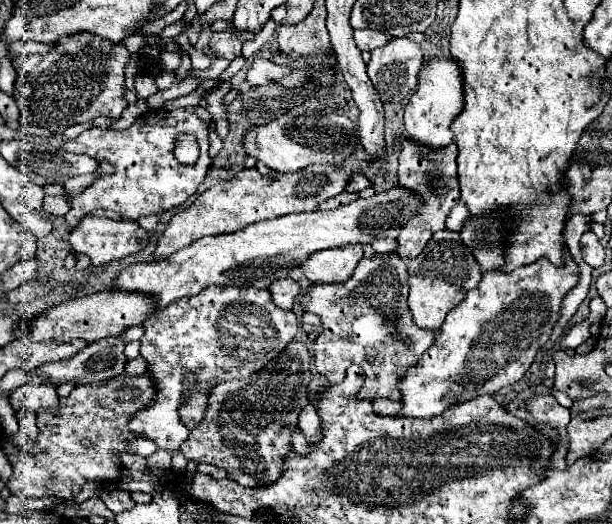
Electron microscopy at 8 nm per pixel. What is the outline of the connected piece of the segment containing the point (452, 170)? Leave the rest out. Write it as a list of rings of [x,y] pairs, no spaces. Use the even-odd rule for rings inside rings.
[[[403,139],[401,145],[403,145],[403,149],[399,155],[399,171],[397,171],[399,173],[399,185],[417,191],[421,195],[421,201],[423,201],[421,215],[411,219],[401,229],[401,235],[397,237],[397,253],[403,259],[413,259],[425,249],[433,231],[445,229],[445,219],[447,219],[451,207],[455,203],[459,203],[461,189],[459,189],[459,181],[457,181],[457,163],[455,163],[457,145],[449,143],[441,151],[421,151],[421,147],[417,147],[411,139]]]

